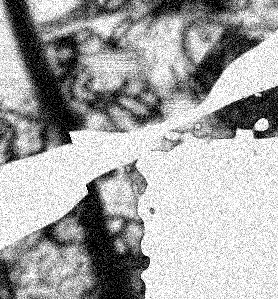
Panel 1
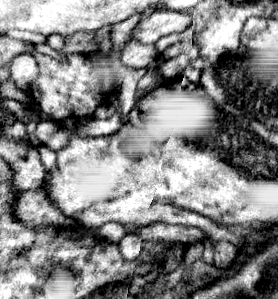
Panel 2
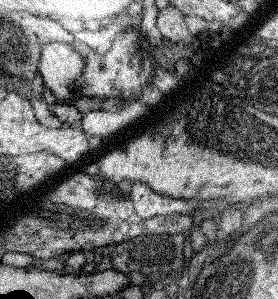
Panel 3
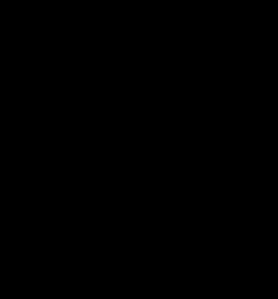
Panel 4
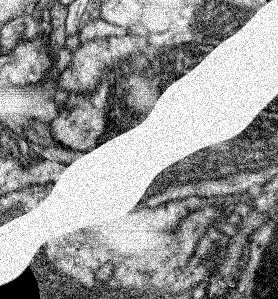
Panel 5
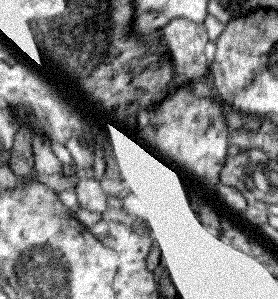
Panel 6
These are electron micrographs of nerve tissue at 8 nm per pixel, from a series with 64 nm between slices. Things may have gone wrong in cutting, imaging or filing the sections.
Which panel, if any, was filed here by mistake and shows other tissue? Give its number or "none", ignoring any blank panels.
6

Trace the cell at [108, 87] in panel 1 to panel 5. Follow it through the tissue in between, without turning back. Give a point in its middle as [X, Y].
[122, 10]

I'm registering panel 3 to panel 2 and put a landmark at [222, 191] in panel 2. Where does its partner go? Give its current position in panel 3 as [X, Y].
[229, 174]

